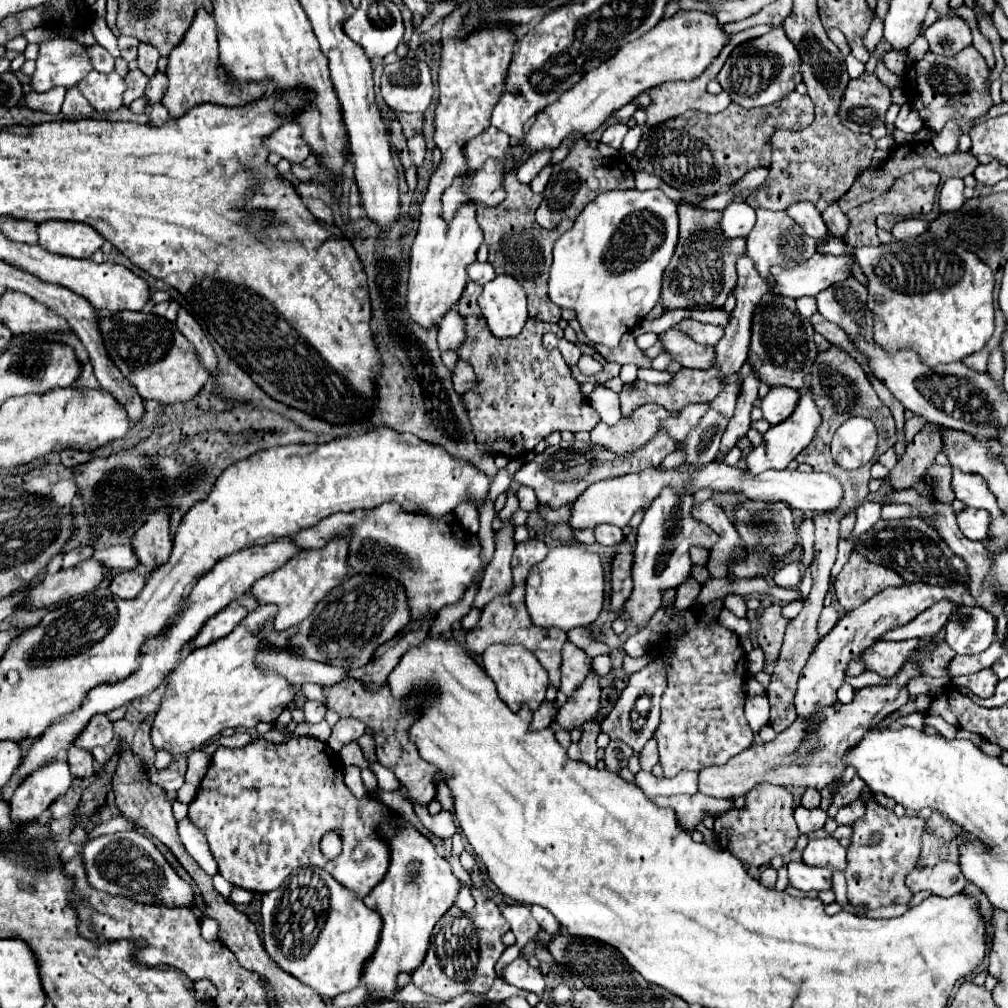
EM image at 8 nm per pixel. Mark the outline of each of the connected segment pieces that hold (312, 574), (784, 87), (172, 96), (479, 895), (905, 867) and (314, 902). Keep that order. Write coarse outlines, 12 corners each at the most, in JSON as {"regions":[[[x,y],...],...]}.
{"regions":[[[348,544],[304,550],[248,594],[278,606],[274,630],[308,618],[346,578]],[[784,26],[738,44],[716,80],[744,108],[802,80]],[[208,12],[168,58],[162,104],[180,118],[200,104],[248,106],[268,84],[232,88]],[[482,890],[432,930],[416,988],[486,994],[510,926]],[[864,787],[847,848],[848,900],[910,902],[926,820]],[[308,866],[262,896],[264,948],[328,1000],[382,920]]]}

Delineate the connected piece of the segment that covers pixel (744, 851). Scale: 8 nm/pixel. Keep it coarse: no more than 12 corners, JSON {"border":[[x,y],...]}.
{"border":[[762,782],[716,818],[722,848],[746,866],[788,856],[794,800]]}

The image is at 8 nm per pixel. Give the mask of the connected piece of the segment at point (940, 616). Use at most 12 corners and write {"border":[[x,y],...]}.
{"border":[[940,600],[882,638],[936,636],[954,610]]}

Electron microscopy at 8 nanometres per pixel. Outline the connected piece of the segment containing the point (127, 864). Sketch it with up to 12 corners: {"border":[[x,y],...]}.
{"border":[[136,830],[88,840],[94,890],[190,908],[194,892]]}

